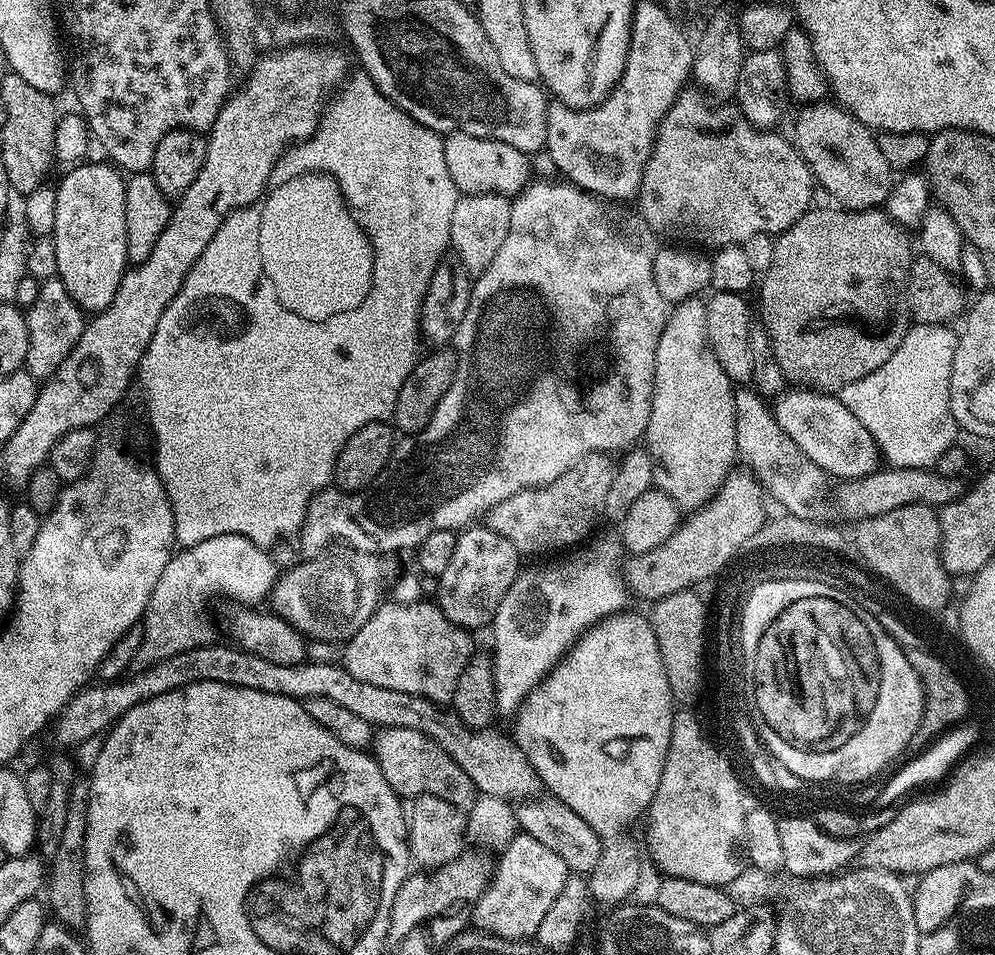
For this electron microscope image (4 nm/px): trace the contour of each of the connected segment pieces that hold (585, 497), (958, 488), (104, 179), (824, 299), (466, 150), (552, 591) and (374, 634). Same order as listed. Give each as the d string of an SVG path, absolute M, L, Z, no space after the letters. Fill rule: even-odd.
M593 454L581 460L575 468L566 470L562 478L554 478L554 482L510 494L506 502L498 502L498 506L487 512L486 526L494 530L494 534L502 534L517 552L525 557L532 556L528 558L540 558L583 545L593 535L596 519L601 519L606 490L610 490L614 464L608 460L611 459L607 455Z
M881 467L864 476L861 480L845 480L834 492L834 512L842 519L851 522L865 520L868 516L890 514L890 510L898 510L902 506L921 504L927 508L941 509L946 504L959 500L966 491L963 479L954 476L943 476L926 468L894 468ZM837 506L837 508L836 508Z
M80 162L69 167L72 169L61 178L60 184L55 185L56 217L51 238L58 250L56 276L64 283L66 290L80 309L88 314L99 314L103 308L110 306L130 264L126 250L126 198L124 197L126 180L121 169L111 163L88 163Z
M813 206L808 209L807 212L802 214L802 218L798 218L798 222L794 222L794 226L790 226L785 232L779 233L775 237L776 245L772 248L772 257L768 260L768 269L763 269L762 279L758 284L758 292L760 288L760 312L758 308L758 316L762 319L762 326L768 331L768 337L772 343L772 349L774 350L774 358L778 358L778 366L782 366L782 374L785 381L791 382L793 385L801 388L810 388L817 392L827 392L829 394L839 393L840 389L844 388L850 382L858 382L858 378L866 378L866 374L874 374L874 370L878 370L878 366L882 366L882 362L886 362L890 358L890 354L894 354L894 350L898 350L898 346L902 342L904 335L908 333L910 327L910 313L906 307L906 281L908 278L908 271L912 269L912 261L914 259L914 244L908 241L909 233L904 229L901 224L895 224L895 222L888 216L887 212L880 208L863 208L860 212L853 212L847 208L839 206L831 206L832 208L819 208L819 206Z
M449 132L444 136L444 153L446 170L450 170L450 178L454 178L454 186L460 194L496 192L512 198L523 192L534 176L529 153L514 150L514 146L506 146L506 142L478 138L465 132Z
M619 539L595 540L559 558L532 562L529 563L532 564L529 568L528 565L521 567L514 582L510 582L510 590L506 590L502 602L498 602L498 610L490 625L490 633L492 632L490 655L494 670L496 711L501 717L503 715L508 718L515 717L524 704L524 699L552 673L561 658L574 647L588 629L595 626L599 620L605 620L606 617L614 616L629 607L630 593L622 575L622 545Z
M384 602L343 645L342 667L358 682L382 686L382 690L400 690L443 705L451 701L458 678L472 661L472 636L469 629L450 622L435 603Z

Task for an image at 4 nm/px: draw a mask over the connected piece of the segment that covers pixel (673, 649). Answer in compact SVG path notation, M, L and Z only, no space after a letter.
M689 590L670 594L651 605L650 619L654 638L658 638L658 650L662 654L662 666L666 666L666 678L677 701L691 701L699 683L699 668L706 662L704 656L704 631L708 628L708 612L699 591Z

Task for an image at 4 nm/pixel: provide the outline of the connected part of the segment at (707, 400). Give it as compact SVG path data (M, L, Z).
M691 298L677 303L667 313L664 329L658 338L658 350L654 362L654 382L650 402L650 422L642 437L654 462L653 485L676 500L681 510L695 510L715 496L724 485L728 473L737 463L736 435L734 434L734 385L731 378L714 358L706 334L706 303Z

